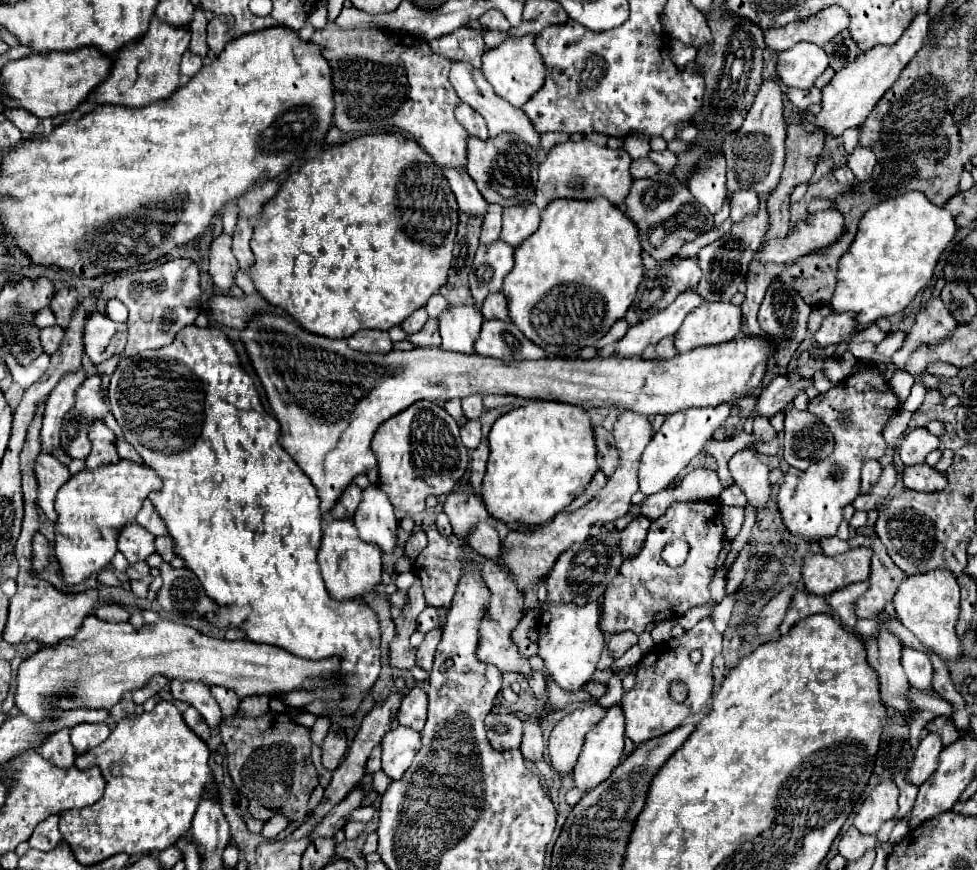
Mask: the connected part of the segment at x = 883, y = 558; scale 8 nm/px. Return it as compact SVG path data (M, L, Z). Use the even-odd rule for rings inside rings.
M875 532L869 534L871 538L871 588L855 600L855 614L857 618L873 618L877 612L883 610L887 602L893 600L899 584L903 582L905 574L897 570L893 560L889 558L885 546L881 546L881 540L875 536Z

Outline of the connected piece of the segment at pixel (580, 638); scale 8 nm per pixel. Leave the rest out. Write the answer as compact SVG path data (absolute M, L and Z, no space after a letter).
M589 602L585 606L567 606L567 604L551 604L551 608L541 616L537 630L537 656L545 662L543 676L559 684L567 692L577 692L587 680L591 680L601 650L605 646L605 636L599 630L601 618L601 602Z

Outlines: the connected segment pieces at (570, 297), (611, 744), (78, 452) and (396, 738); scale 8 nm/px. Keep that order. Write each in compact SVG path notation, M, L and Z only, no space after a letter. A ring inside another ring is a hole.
M607 198L589 202L557 200L541 212L541 226L537 232L515 248L515 266L505 276L503 294L507 298L509 318L525 338L545 350L557 346L567 354L601 340L609 328L625 316L641 280L643 264L637 228L617 206Z
M611 706L611 708L607 708L605 718L593 730L589 730L589 734L585 736L583 750L581 750L577 766L573 770L575 786L589 792L591 788L599 786L605 778L609 778L609 774L621 764L623 742L625 742L625 718L623 718L623 710L619 706Z
M89 376L77 390L73 410L69 410L69 414L63 418L61 448L71 458L85 460L89 456L91 442L87 438L87 430L95 420L103 420L109 410L109 400L103 392L99 392L99 384L99 376Z
M405 726L389 730L383 738L383 758L381 758L383 772L391 780L399 780L411 766L411 760L415 758L419 748L421 748L419 732Z

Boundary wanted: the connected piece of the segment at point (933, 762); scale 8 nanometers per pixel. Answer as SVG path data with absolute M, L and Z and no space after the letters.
M927 734L917 752L915 752L915 758L907 770L907 776L905 780L909 784L915 784L915 786L921 786L931 774L933 770L937 768L937 762L939 762L939 754L941 754L943 746L941 746L941 738L937 734Z

